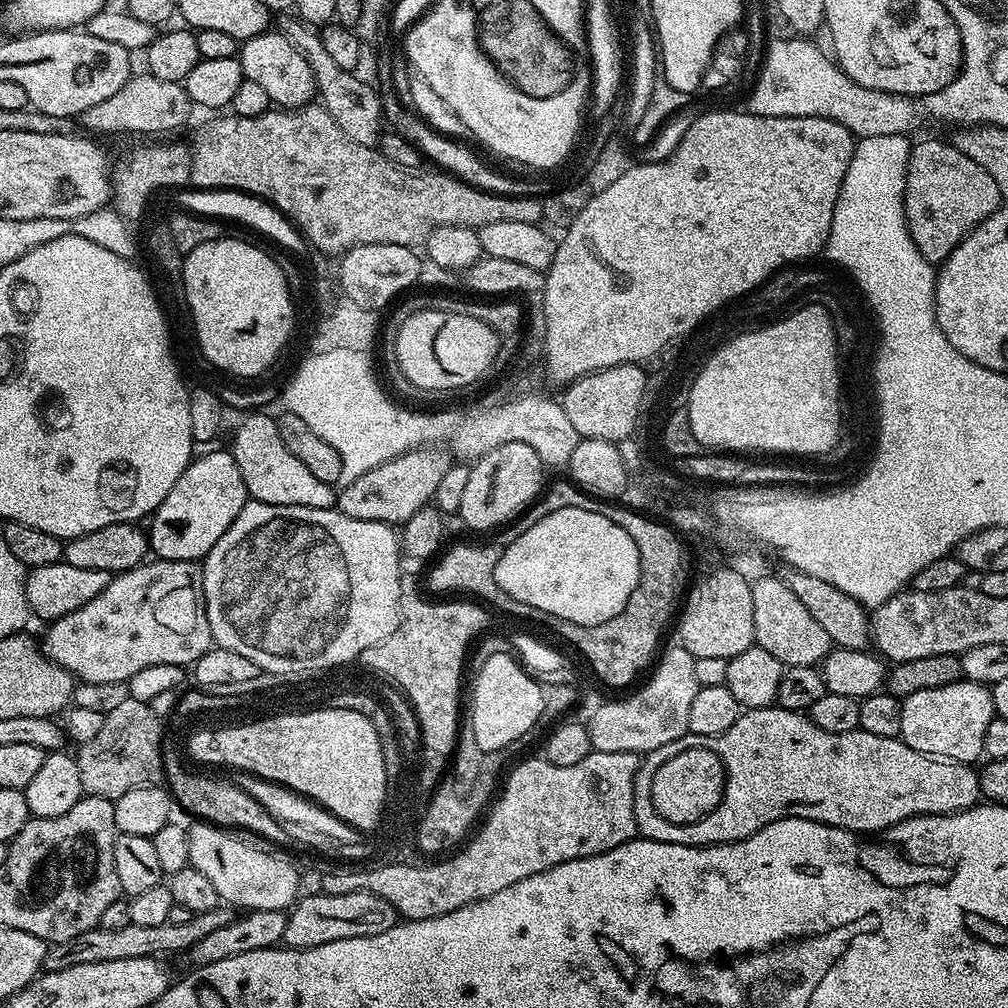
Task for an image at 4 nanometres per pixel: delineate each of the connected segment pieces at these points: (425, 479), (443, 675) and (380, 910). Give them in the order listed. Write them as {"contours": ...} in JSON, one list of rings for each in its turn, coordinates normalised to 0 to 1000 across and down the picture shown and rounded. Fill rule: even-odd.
{"contours":[[[[418,442],[400,448],[397,452],[387,454],[387,458],[379,458],[379,462],[371,462],[371,466],[363,466],[351,478],[340,481],[336,485],[332,503],[347,514],[355,514],[359,518],[379,518],[390,522],[399,522],[415,506],[426,503],[427,497],[435,486],[435,478],[438,478],[438,470],[447,464],[450,456],[437,442]]],[[[405,569],[398,570],[397,585],[400,590],[397,592],[397,619],[393,622],[393,627],[387,629],[387,633],[383,633],[377,639],[372,639],[370,643],[365,644],[362,649],[362,660],[364,660],[365,663],[369,662],[373,667],[378,667],[383,674],[390,675],[390,677],[405,689],[405,694],[409,697],[410,704],[413,705],[413,714],[417,717],[417,734],[419,735],[420,741],[424,743],[426,747],[444,752],[452,745],[454,727],[458,721],[458,715],[456,715],[456,666],[460,663],[460,650],[464,647],[464,638],[466,638],[472,630],[471,635],[480,627],[478,625],[484,619],[484,611],[475,603],[477,600],[472,597],[464,597],[468,599],[428,599],[427,596],[420,595],[415,588],[409,587],[412,583],[413,575],[411,572],[405,571]]],[[[314,884],[313,889],[299,888],[286,905],[281,936],[287,940],[311,940],[323,935],[335,935],[343,931],[374,929],[395,916],[395,907],[383,891],[366,885],[347,887],[323,887]]]]}

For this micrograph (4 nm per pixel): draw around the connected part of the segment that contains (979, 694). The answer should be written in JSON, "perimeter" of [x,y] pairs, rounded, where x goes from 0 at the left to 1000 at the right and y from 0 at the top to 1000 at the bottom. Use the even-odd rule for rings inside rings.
{"perimeter":[[[953,673],[942,681],[911,685],[911,688],[896,691],[892,733],[920,750],[967,759],[968,753],[976,750],[974,735],[978,732],[978,720],[982,720],[985,709],[983,686],[977,680]]]}

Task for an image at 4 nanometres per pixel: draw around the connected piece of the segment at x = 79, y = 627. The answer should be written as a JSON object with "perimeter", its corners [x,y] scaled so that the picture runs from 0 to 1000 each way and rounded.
{"perimeter":[[[151,554],[142,560],[138,560],[136,563],[130,563],[124,567],[116,567],[108,574],[105,585],[101,585],[101,589],[97,589],[97,593],[89,593],[89,597],[85,597],[85,601],[77,601],[77,605],[73,605],[73,609],[65,609],[62,613],[51,616],[47,623],[48,628],[45,629],[44,635],[42,634],[45,651],[53,655],[58,661],[62,661],[72,673],[79,677],[125,677],[133,669],[137,669],[137,665],[141,665],[145,661],[189,661],[194,658],[196,653],[200,653],[200,649],[204,649],[212,639],[208,617],[204,609],[202,565],[192,556],[160,556]]]}

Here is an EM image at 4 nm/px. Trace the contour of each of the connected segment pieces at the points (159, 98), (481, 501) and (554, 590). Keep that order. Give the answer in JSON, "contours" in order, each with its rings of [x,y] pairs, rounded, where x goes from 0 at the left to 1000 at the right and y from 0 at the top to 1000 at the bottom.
{"contours":[[[[135,73],[121,89],[117,89],[117,93],[80,111],[77,122],[83,127],[96,127],[99,131],[171,131],[186,121],[189,111],[192,111],[192,104],[182,83],[161,81],[161,77]]],[[[502,438],[486,446],[466,463],[466,475],[462,478],[462,487],[458,489],[455,515],[460,515],[461,522],[472,528],[506,519],[515,508],[516,511],[523,509],[529,497],[537,491],[541,483],[540,471],[542,465],[538,454],[534,454],[534,449],[522,442],[522,438]]],[[[563,504],[562,506],[550,506],[550,510],[542,510],[542,514],[524,520],[521,525],[521,528],[514,529],[508,537],[503,537],[500,540],[500,549],[498,554],[494,554],[494,562],[490,565],[490,573],[494,577],[494,581],[498,581],[498,585],[502,585],[502,589],[506,589],[506,593],[514,593],[514,597],[522,597],[522,601],[530,601],[542,609],[562,613],[562,617],[569,617],[573,621],[582,623],[593,621],[597,617],[605,617],[605,613],[609,613],[618,605],[625,589],[629,589],[629,581],[633,581],[637,561],[633,542],[629,542],[629,534],[625,534],[625,530],[621,530],[621,526],[617,526],[617,522],[613,522],[613,518],[605,518],[605,514],[601,514],[601,510],[589,510],[589,506]]]]}

